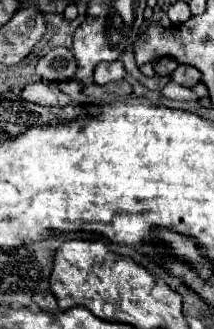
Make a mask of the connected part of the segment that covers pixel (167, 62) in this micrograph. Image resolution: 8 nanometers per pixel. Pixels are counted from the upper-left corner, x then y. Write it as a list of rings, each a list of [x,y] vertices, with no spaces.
[[[160,59],[156,65],[154,65],[154,71],[158,77],[164,77],[164,75],[170,75],[174,69],[178,67],[178,63],[174,59]]]

